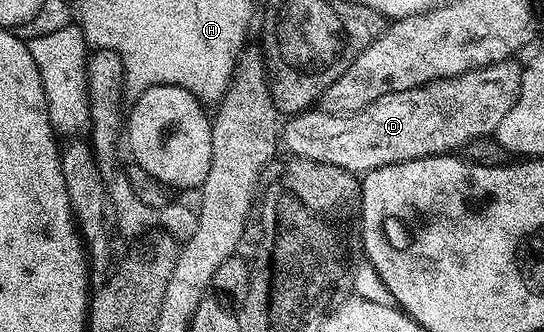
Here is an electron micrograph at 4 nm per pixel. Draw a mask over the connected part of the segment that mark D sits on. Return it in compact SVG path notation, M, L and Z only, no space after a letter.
M516 61L496 63L491 67L467 71L466 74L453 79L438 79L424 87L378 97L378 101L366 105L360 111L343 111L341 115L323 109L302 111L299 115L283 120L282 147L296 159L334 165L353 173L367 173L386 165L398 165L406 161L425 159L431 155L456 153L459 152L459 147L467 148L475 139L491 136L502 117L510 113L520 92L521 70L521 64L516 64Z

